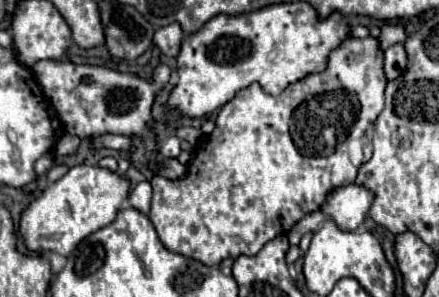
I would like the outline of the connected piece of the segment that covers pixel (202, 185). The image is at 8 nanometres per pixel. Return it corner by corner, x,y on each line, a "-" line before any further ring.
366,36
348,38
342,46
332,50
324,72
308,74
290,84
280,96
264,94
256,82
238,90
236,96
220,108
214,132
198,144
188,164
188,174
180,180
168,180
156,174
150,180
154,198
148,216
162,244
172,252
212,266
228,256
254,256
268,240
290,232
300,218
320,210
330,190
356,180
358,168
350,162
348,140
352,136
364,136
382,112
386,82
380,40

